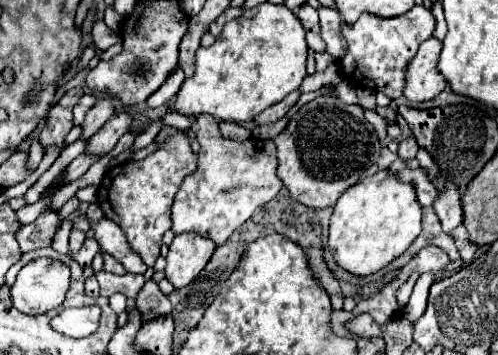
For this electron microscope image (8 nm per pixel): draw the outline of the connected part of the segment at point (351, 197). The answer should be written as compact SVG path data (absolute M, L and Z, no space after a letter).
M380 171L340 195L330 217L328 249L338 267L356 277L368 277L390 265L414 243L422 229L420 213L414 187L396 181L390 171Z

